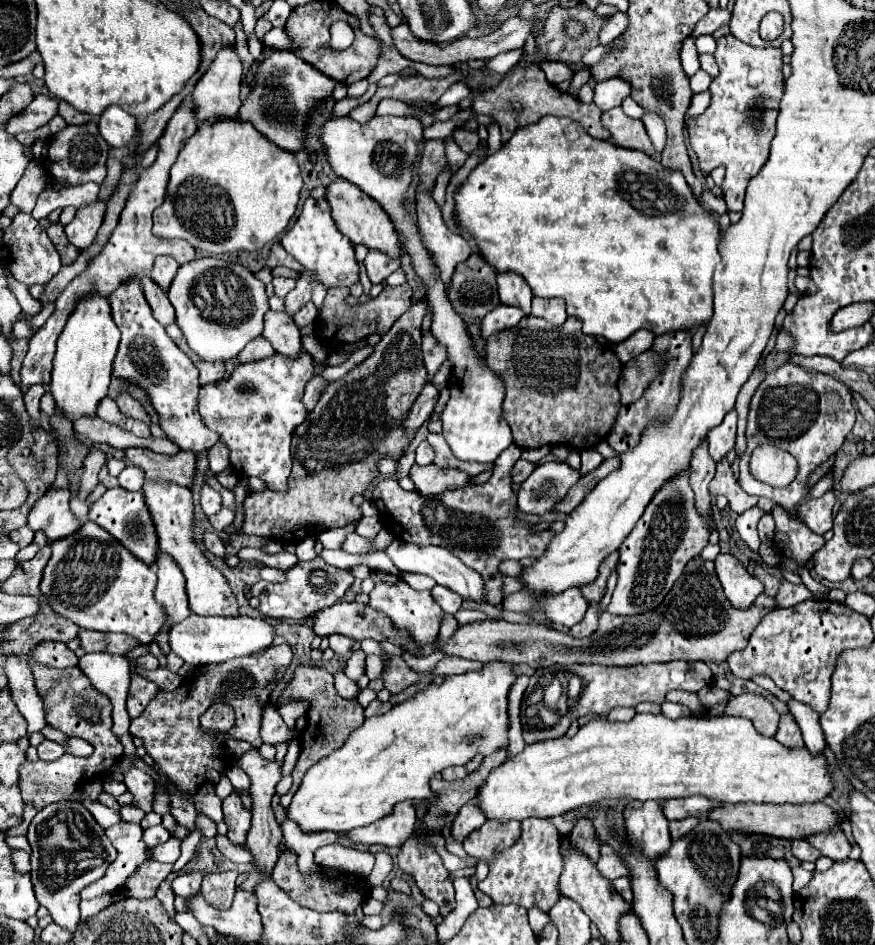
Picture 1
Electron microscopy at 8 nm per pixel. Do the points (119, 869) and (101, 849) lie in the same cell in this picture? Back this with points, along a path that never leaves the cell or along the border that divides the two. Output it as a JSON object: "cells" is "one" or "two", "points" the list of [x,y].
{"cells":"two","points":[[81,899],[82,890],[102,878],[110,864],[117,858],[117,850],[110,842],[108,836],[106,836],[105,829]]}

